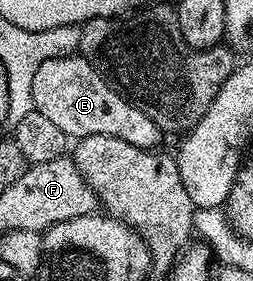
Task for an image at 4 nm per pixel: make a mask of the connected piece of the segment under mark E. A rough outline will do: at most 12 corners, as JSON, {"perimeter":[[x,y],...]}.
{"perimeter":[[82,55],[45,59],[34,112],[68,138],[161,131]]}

